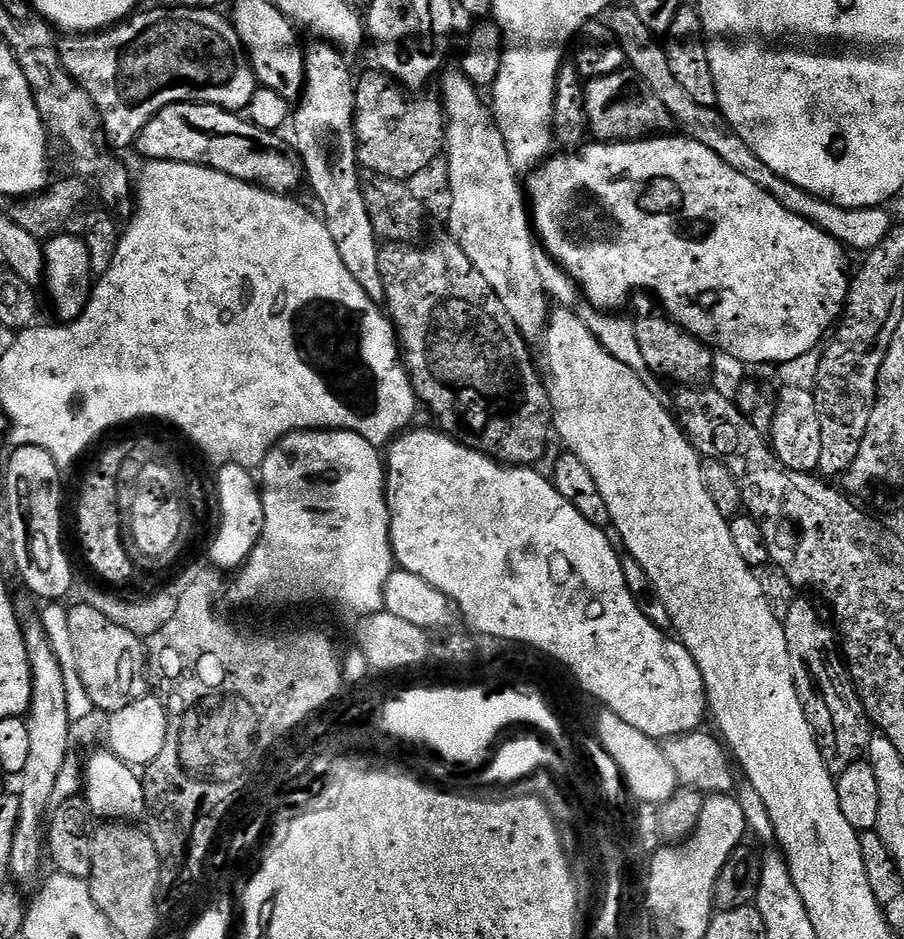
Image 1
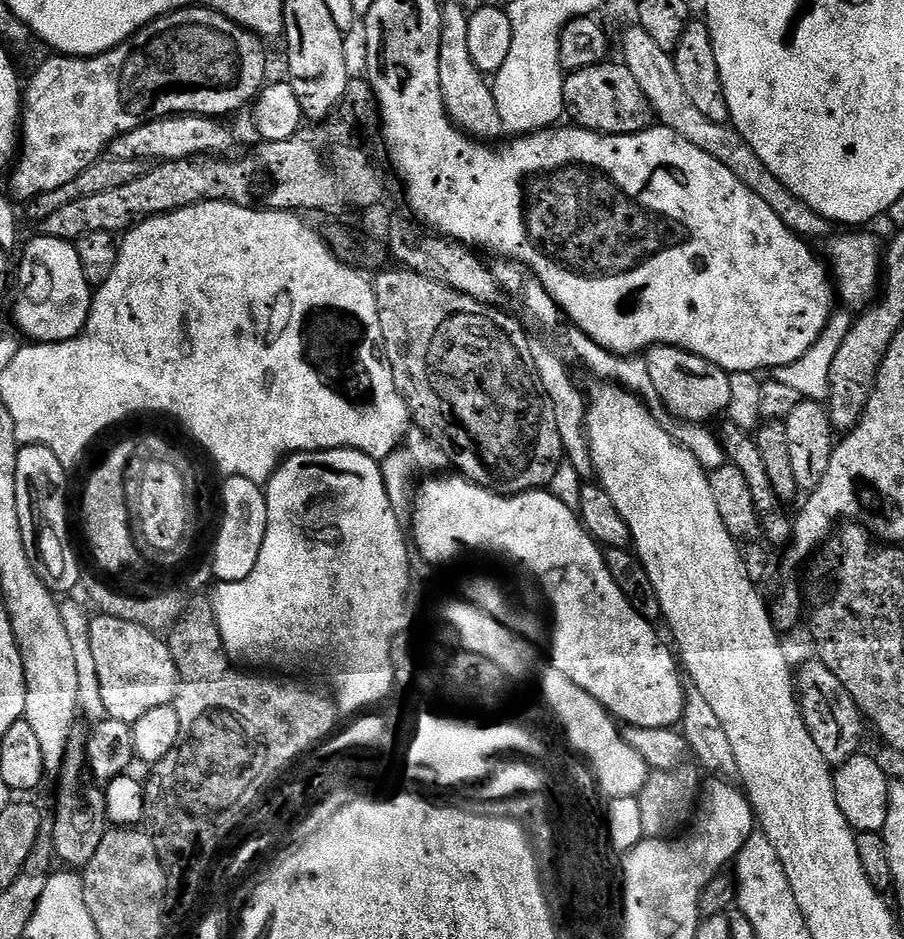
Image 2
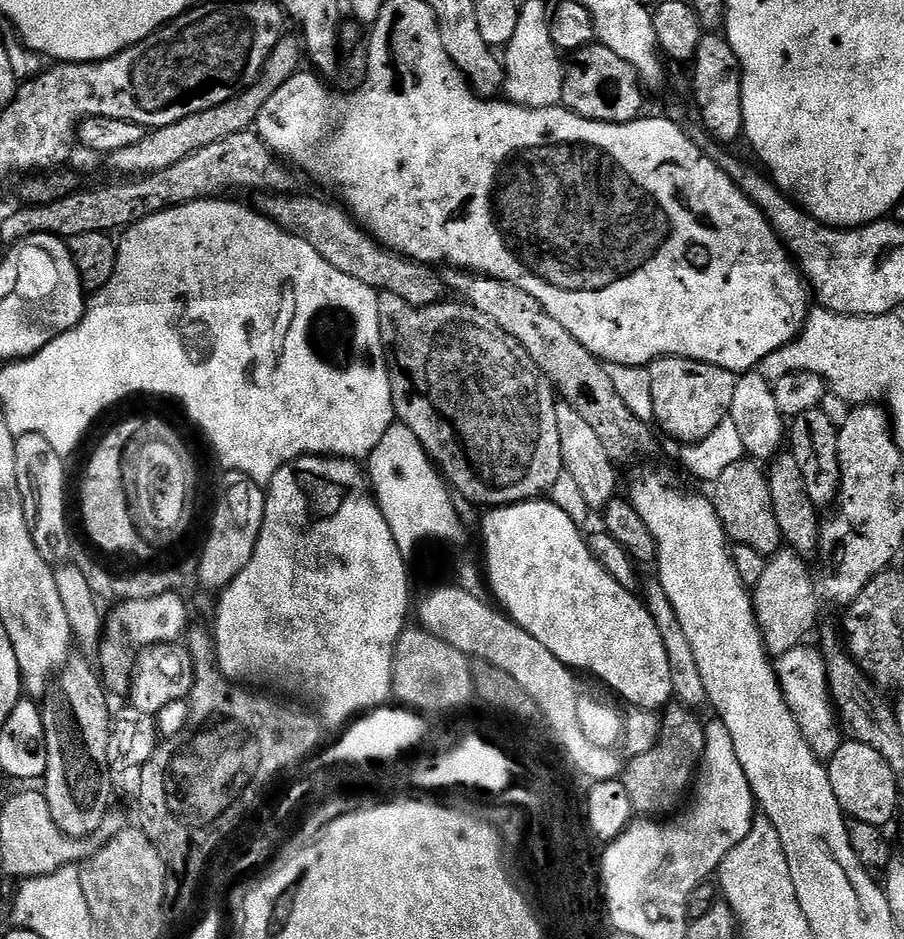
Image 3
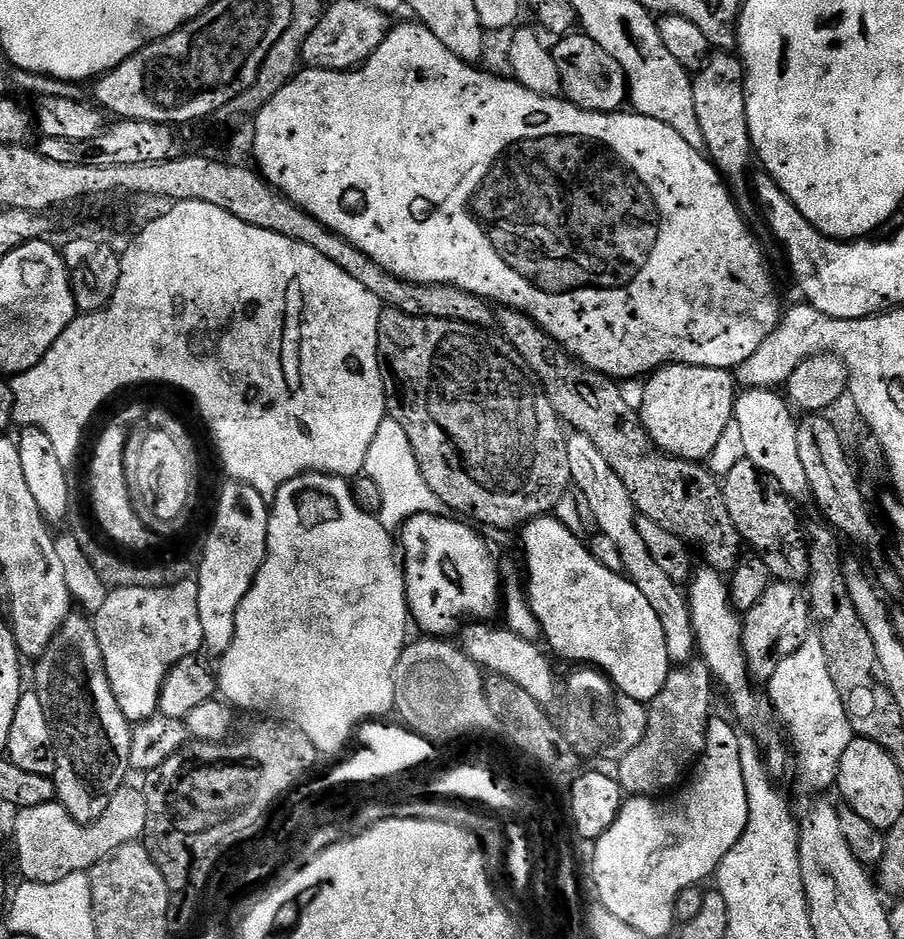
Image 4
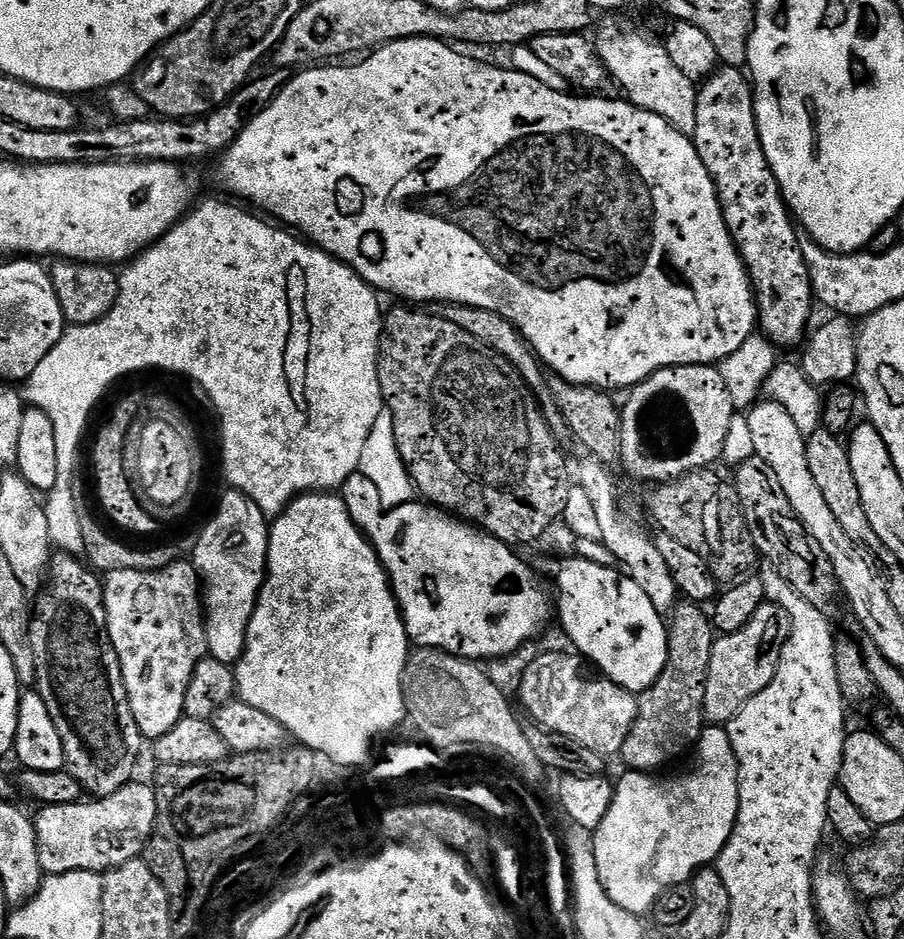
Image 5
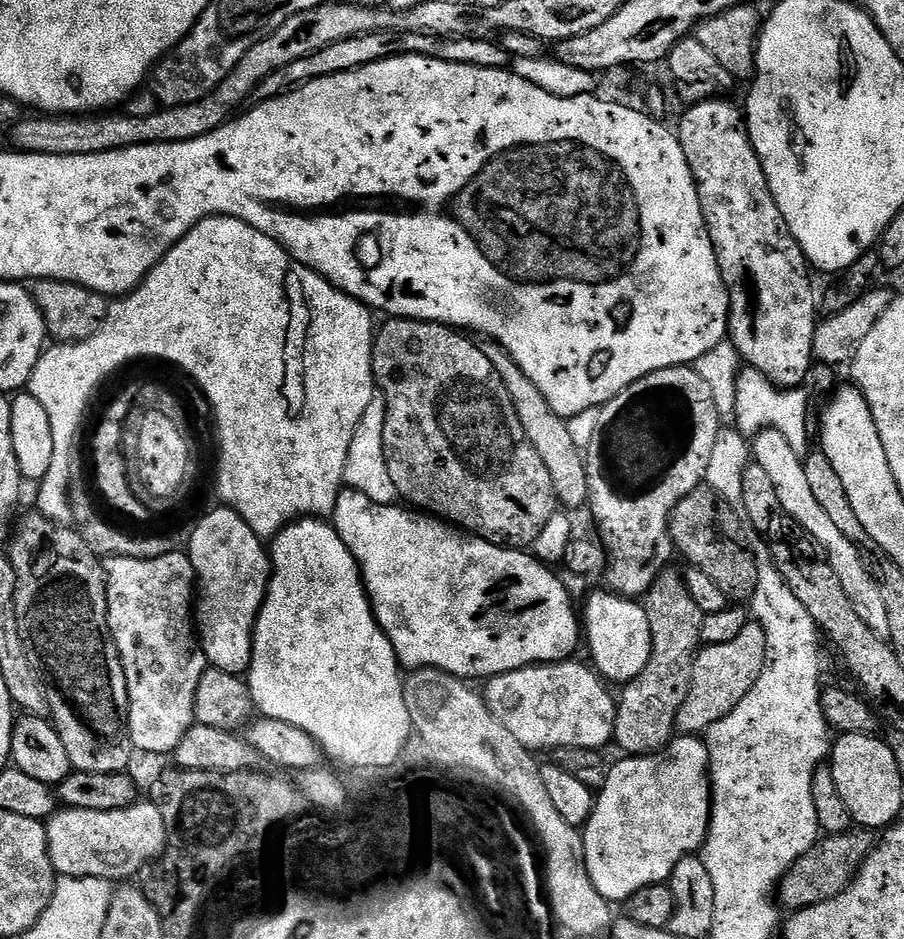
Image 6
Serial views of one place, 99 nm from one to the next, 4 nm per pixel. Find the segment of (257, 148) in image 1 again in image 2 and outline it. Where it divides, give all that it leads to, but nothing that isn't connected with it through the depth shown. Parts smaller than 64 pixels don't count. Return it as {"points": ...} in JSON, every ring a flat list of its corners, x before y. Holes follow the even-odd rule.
{"points":[[195,114,160,116,157,120,148,120,142,126,114,138,110,145,110,154,114,158,130,158,145,162,181,160,187,156,205,154,224,154,231,149,228,147,232,144,232,132,224,124,227,123,223,119]]}

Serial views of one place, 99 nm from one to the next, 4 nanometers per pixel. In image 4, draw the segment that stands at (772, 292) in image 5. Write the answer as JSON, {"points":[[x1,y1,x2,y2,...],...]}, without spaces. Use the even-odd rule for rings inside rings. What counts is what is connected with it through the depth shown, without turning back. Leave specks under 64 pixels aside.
{"points":[[713,51,695,73,692,89,694,111,698,114,698,126,702,126,702,138,706,138,707,155,721,176,729,181,742,179,748,172,748,163,754,160,754,149,748,133,744,66,739,55]]}

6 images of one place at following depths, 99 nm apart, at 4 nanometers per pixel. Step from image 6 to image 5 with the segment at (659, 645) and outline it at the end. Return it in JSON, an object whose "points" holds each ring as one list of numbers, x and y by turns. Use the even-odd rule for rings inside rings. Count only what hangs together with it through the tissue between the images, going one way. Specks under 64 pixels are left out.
{"points":[[679,601,668,634,667,664,658,680,637,695,634,726,623,743,620,758,627,769,656,772,699,741,705,725,705,684,716,638,711,617,701,605]]}

